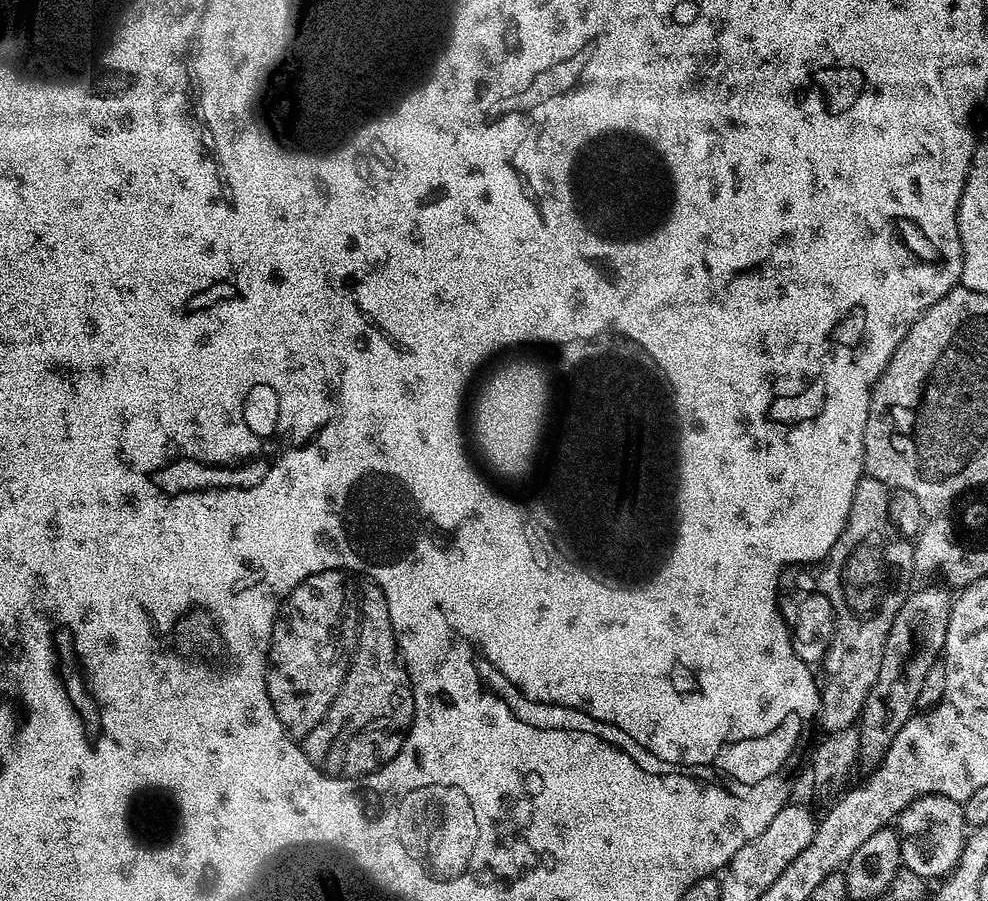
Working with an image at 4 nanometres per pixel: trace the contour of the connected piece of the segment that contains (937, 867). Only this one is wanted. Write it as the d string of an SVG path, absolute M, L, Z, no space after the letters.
M919 796L906 810L902 810L898 817L898 831L903 867L925 878L947 877L964 852L964 816L966 817L965 805L945 796Z

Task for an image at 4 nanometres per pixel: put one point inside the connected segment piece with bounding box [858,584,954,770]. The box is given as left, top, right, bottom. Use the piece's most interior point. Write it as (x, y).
(916, 640)

